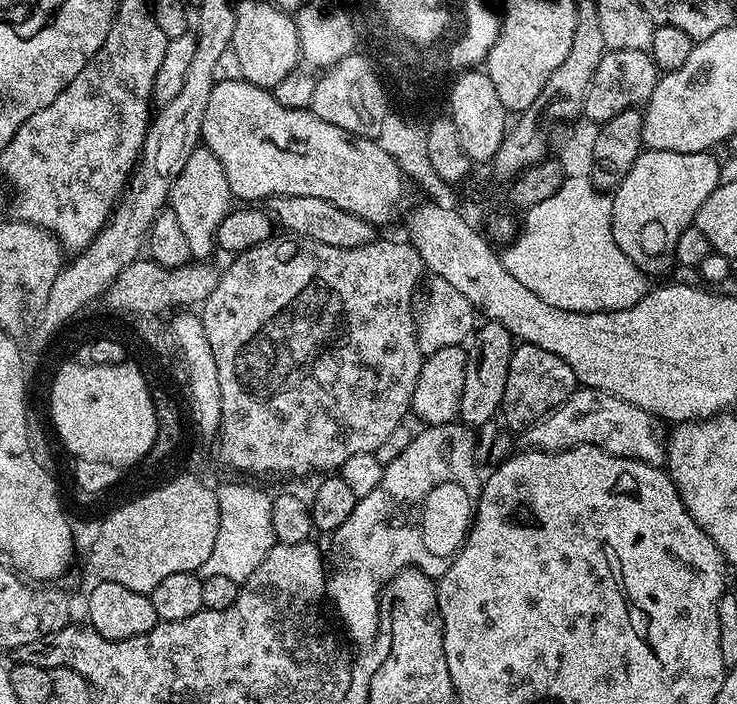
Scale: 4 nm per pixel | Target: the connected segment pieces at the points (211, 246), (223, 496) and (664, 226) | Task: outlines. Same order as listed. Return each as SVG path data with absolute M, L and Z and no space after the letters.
M198 146L190 154L184 169L172 184L168 206L177 215L177 221L189 242L193 259L207 259L207 255L216 248L218 225L232 208L232 195L225 171L222 170L221 162L208 148Z
M255 483L224 484L215 489L218 498L218 538L214 538L214 550L210 550L210 558L202 562L199 575L203 578L230 578L243 582L258 570L262 558L270 554L276 542L274 524L270 522L272 509L272 496L264 493L262 489L255 488Z
M641 151L626 178L611 193L612 229L618 250L649 277L655 278L659 272L666 271L668 260L670 264L676 251L678 234L684 228L693 227L698 206L714 194L720 183L720 166L708 152Z

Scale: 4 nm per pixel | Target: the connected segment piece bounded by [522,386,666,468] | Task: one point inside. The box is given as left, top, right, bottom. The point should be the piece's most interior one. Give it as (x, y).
(590, 416)

